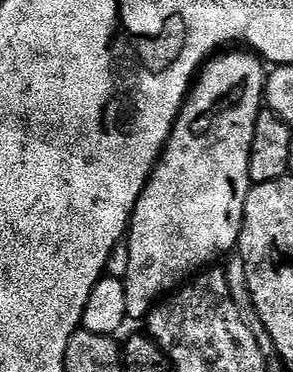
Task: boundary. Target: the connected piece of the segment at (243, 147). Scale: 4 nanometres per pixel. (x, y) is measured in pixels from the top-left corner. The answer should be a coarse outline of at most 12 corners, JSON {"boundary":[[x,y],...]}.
{"boundary":[[216,53],[131,214],[128,320],[239,242],[269,71]]}

